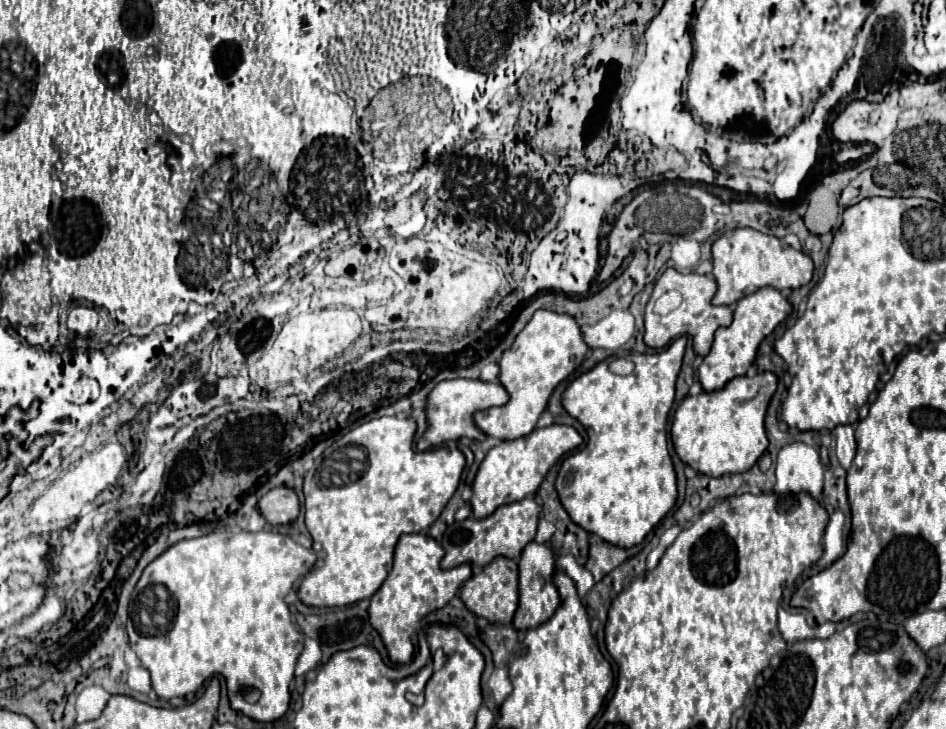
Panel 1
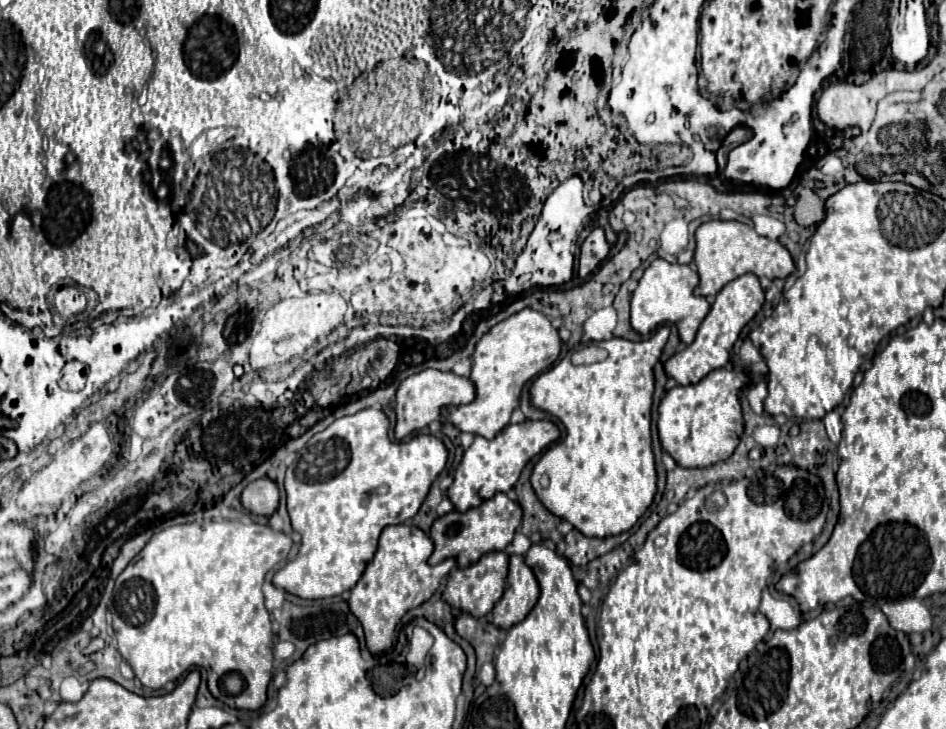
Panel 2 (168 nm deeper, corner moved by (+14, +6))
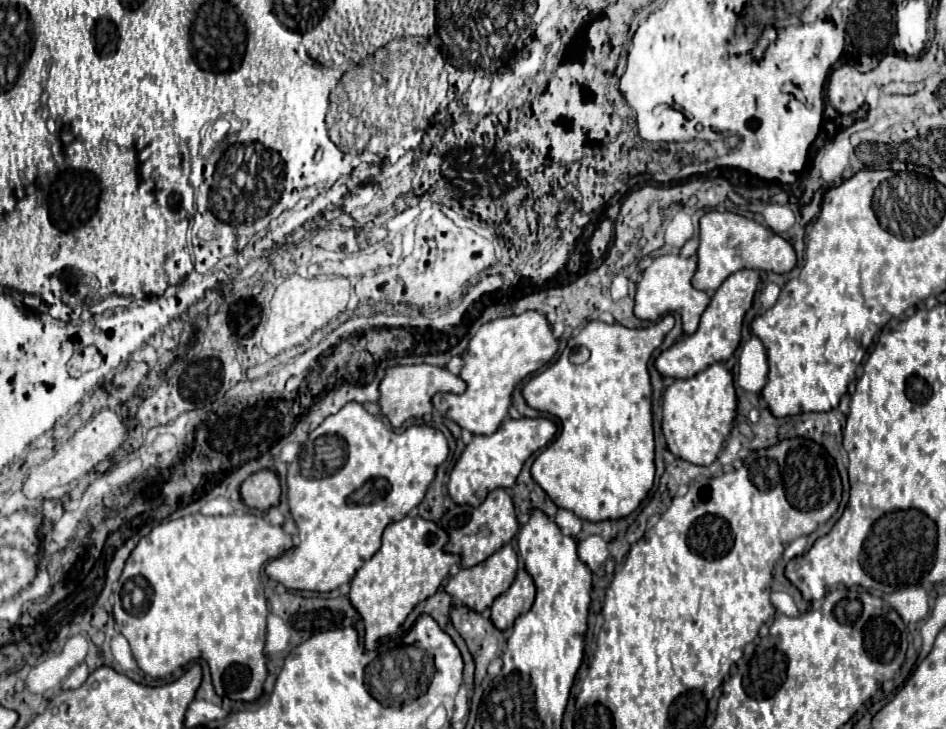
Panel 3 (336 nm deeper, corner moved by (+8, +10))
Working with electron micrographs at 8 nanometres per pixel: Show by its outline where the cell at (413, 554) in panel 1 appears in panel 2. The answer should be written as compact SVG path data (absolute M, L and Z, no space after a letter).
M390 525L382 531L378 551L374 559L368 563L360 581L350 591L350 611L358 617L366 633L366 647L372 655L378 655L392 647L394 631L406 611L428 601L438 589L442 577L446 577L454 567L454 559L446 559L438 565L428 565L428 557L432 555L430 537L414 527L414 525Z

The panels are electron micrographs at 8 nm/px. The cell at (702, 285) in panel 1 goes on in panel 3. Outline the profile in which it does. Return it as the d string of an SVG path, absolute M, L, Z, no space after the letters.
M662 255L652 261L652 265L642 273L642 279L636 287L636 305L634 315L644 321L658 321L664 313L680 313L684 333L692 335L698 329L700 315L708 307L710 297L704 291L696 291L690 283L696 273L696 259L680 255Z

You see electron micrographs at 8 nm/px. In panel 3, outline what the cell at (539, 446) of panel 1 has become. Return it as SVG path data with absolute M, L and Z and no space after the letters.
M506 419L496 433L492 435L474 435L472 441L462 451L456 461L450 479L448 479L448 495L454 503L460 505L480 505L484 497L498 487L510 489L524 465L524 461L544 445L548 445L556 435L556 425L550 419Z

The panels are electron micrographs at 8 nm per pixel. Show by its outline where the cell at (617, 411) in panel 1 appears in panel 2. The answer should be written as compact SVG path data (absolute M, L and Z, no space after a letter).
M660 327L652 333L650 339L638 343L618 337L610 341L600 341L598 345L604 347L608 353L596 345L586 345L572 355L572 361L576 363L576 355L580 355L580 359L586 359L586 363L594 365L574 365L570 359L562 359L532 383L530 389L532 405L558 417L566 427L566 437L544 451L544 455L540 457L532 471L531 485L538 499L546 505L546 509L552 515L572 523L586 537L604 539L632 529L654 501L656 467L650 439L650 421L652 421L650 411L654 393L654 365L662 355L668 335L670 329Z

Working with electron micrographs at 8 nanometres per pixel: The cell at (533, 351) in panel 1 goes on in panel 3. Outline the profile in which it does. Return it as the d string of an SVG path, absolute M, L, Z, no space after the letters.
M538 311L484 323L462 353L464 365L460 369L460 379L466 383L466 391L462 395L444 393L446 415L474 435L492 435L508 415L516 383L546 367L556 349L558 341L554 339L546 317Z

